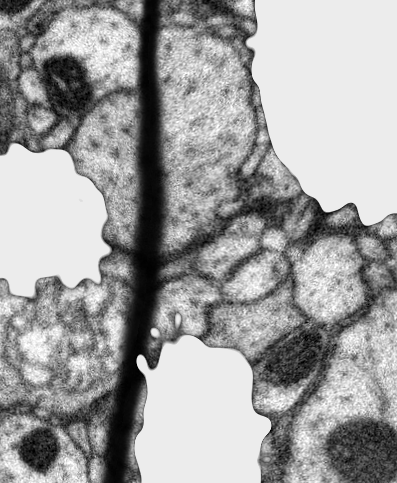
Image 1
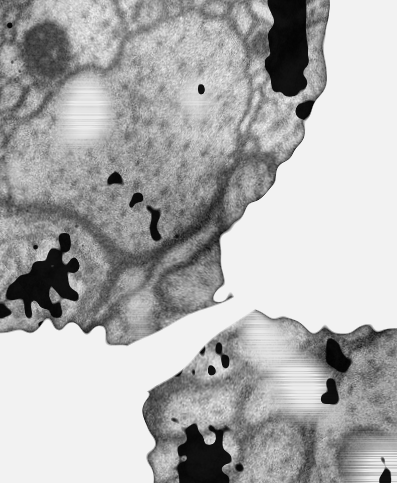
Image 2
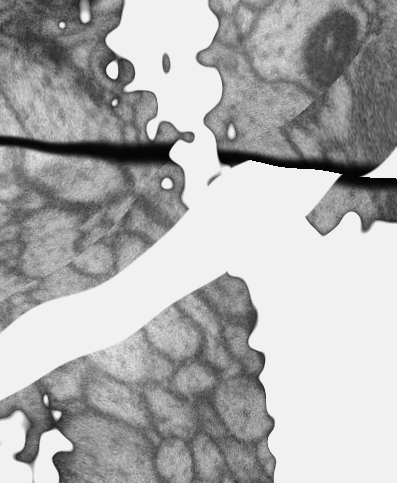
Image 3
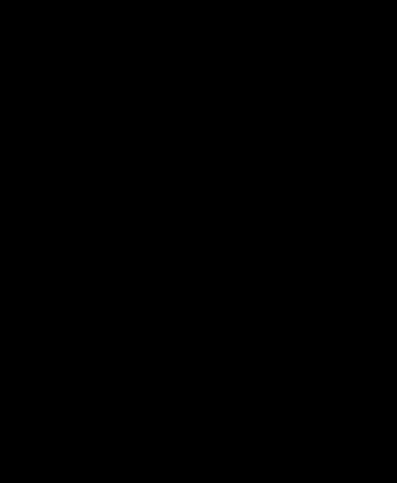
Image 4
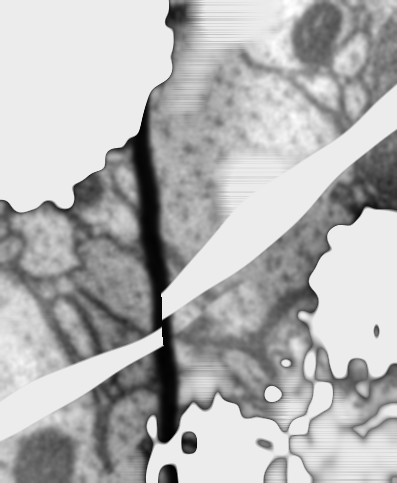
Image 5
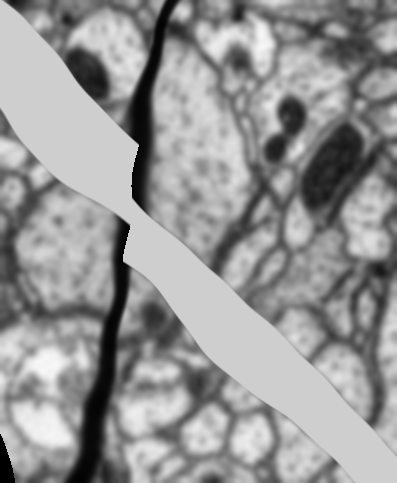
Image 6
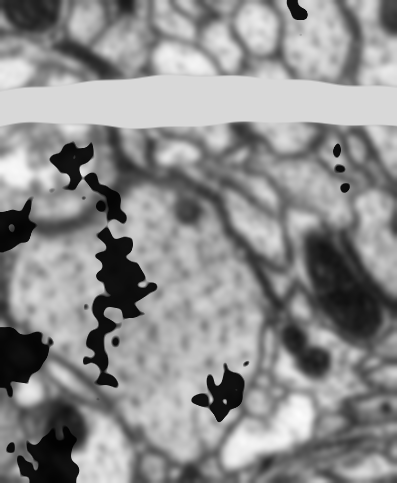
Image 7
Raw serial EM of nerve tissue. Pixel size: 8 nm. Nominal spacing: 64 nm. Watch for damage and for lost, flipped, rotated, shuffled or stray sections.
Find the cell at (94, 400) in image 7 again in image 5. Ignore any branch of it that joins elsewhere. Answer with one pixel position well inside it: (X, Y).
(325, 92)

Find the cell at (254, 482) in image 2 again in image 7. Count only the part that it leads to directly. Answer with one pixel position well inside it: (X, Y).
(317, 46)

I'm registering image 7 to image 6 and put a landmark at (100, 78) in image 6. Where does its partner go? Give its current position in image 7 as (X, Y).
(74, 421)

